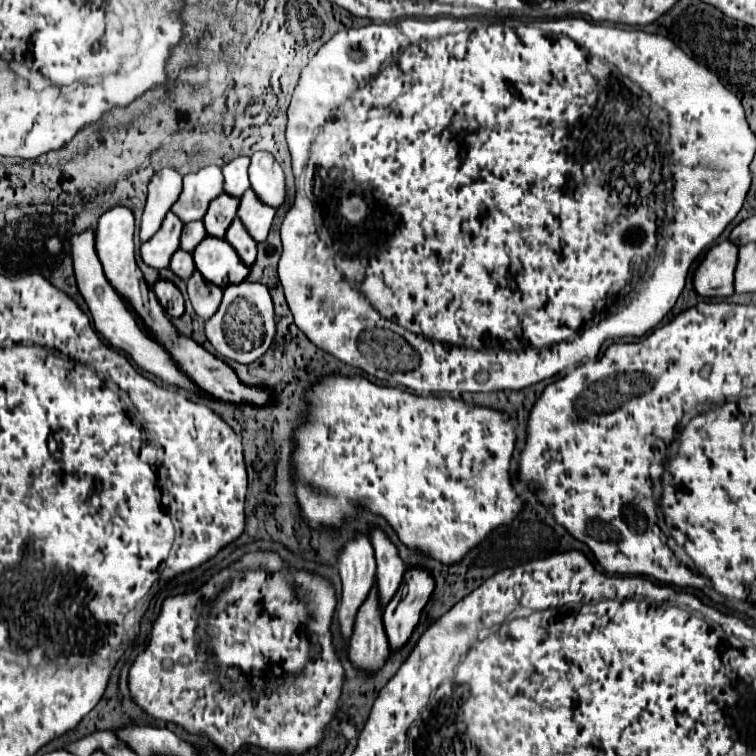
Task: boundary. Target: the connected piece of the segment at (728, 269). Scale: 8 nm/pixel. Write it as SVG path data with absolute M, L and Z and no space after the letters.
M724 240L708 250L704 262L694 274L694 288L704 298L734 294L734 268L738 262L738 246Z

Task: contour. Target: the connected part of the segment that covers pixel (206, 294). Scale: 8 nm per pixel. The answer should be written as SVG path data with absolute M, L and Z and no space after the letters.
M198 270L188 278L188 298L198 316L210 318L222 300L222 288L210 284Z

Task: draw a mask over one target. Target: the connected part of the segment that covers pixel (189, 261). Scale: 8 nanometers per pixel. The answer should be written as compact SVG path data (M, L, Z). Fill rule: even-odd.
M176 250L170 262L170 268L180 276L180 278L188 278L194 272L194 258L190 252L182 252Z

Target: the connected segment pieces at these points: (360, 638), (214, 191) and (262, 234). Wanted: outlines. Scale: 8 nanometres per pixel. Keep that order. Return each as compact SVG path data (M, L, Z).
M374 584L354 620L354 632L350 638L350 660L358 668L378 670L388 654L390 644L386 640L382 624L382 604L378 600L378 588Z
M206 166L194 174L184 176L184 190L176 204L172 206L172 212L180 216L184 224L192 220L202 220L206 208L210 206L210 200L218 198L222 192L224 192L222 170L218 166Z
M252 188L242 194L240 208L238 208L238 218L244 222L246 230L250 232L250 236L256 242L266 240L274 216L276 216L276 208L270 208L268 204L262 204L262 200L258 200L258 196L254 196Z

